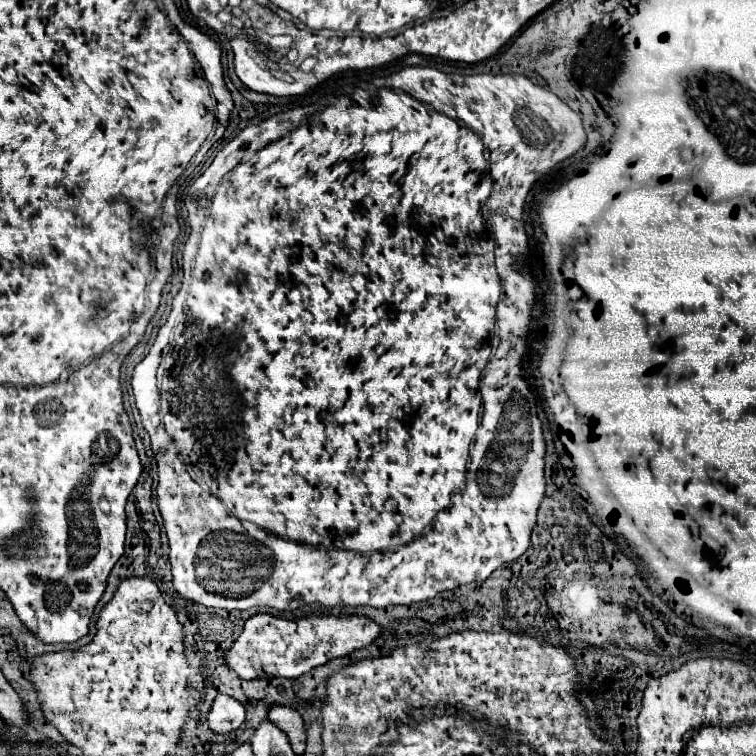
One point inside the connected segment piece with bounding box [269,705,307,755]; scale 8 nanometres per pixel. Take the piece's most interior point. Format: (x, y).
(286, 717)

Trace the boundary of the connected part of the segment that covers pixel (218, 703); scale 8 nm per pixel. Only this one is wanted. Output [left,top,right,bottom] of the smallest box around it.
[207,695,245,735]

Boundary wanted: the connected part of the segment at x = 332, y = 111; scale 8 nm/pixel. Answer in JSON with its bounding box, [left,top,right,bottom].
[120,66,585,613]

